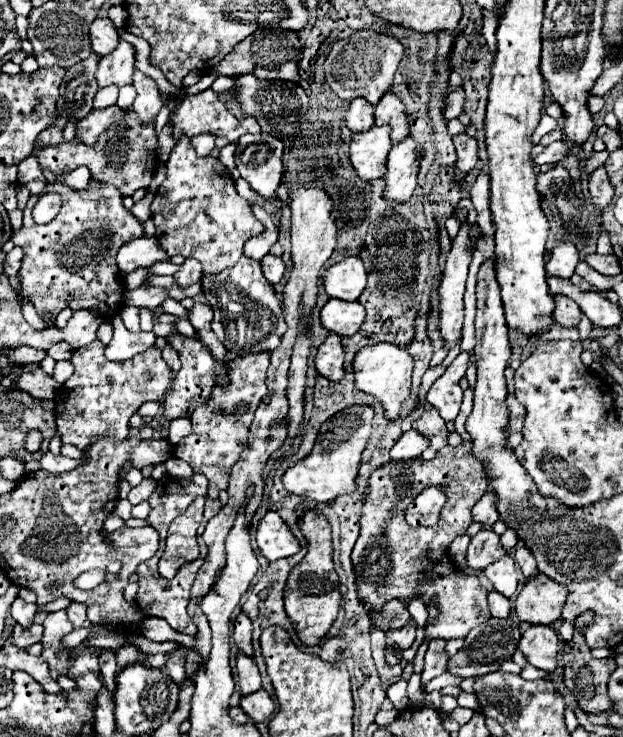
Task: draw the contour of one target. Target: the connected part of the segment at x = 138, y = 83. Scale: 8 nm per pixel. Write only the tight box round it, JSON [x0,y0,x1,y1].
[133,70,163,122]

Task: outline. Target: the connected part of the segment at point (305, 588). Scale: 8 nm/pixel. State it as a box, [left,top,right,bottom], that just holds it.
[285,510,339,646]

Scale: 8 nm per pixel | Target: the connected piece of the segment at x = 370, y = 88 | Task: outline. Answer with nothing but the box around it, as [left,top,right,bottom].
[325,30,403,106]

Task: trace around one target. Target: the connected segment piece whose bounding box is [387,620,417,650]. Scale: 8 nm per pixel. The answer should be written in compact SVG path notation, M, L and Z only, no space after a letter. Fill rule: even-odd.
M409 620L403 628L399 628L399 630L389 630L387 634L397 642L399 650L407 650L407 648L413 646L415 630L417 630L417 622L415 622L415 620Z

